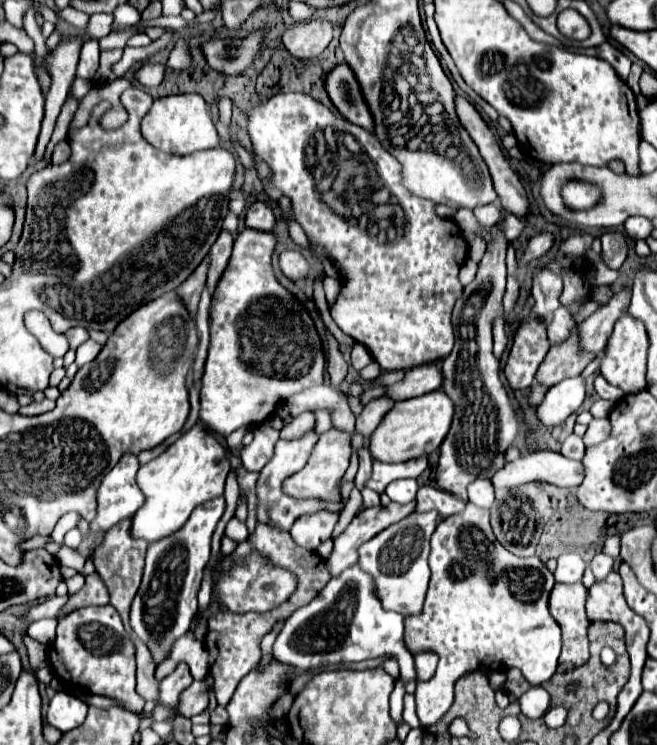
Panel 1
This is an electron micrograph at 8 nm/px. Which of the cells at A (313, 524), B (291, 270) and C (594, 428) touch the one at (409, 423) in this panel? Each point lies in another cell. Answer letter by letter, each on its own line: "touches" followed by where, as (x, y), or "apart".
A: apart
B: apart
C: apart

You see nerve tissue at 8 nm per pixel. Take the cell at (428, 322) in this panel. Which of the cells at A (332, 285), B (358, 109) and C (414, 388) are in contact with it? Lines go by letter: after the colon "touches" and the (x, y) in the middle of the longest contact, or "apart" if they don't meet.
A: touches (339, 293)
B: touches (357, 125)
C: touches (421, 364)

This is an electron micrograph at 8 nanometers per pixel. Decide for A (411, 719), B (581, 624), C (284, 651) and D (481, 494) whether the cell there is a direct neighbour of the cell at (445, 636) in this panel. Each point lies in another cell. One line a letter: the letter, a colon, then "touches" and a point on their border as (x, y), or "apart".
A: touches (415, 710)
B: touches (557, 625)
C: touches (404, 637)
D: touches (477, 506)

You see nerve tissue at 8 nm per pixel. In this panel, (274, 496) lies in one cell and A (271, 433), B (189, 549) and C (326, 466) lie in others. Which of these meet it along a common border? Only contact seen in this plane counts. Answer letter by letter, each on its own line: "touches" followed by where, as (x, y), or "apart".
A: touches (271, 456)
B: apart
C: touches (298, 471)

